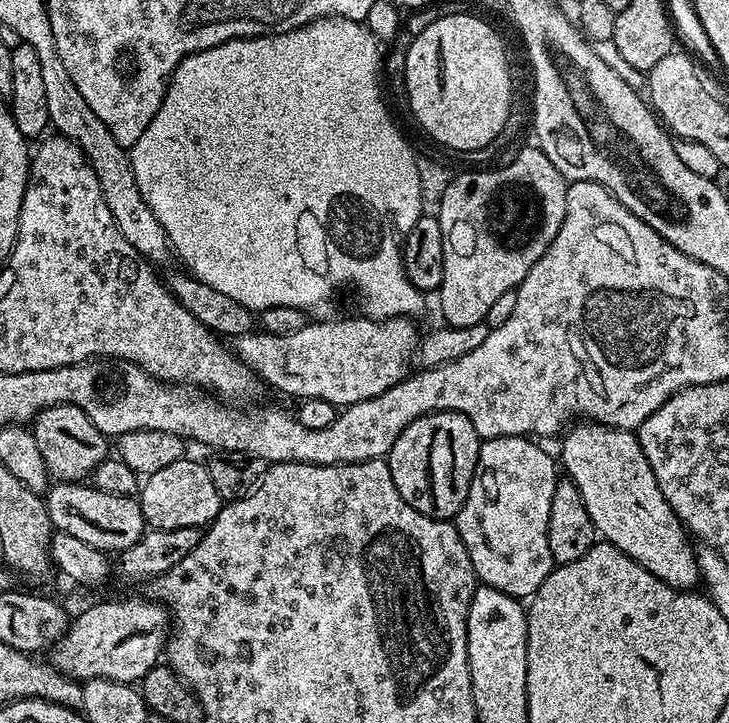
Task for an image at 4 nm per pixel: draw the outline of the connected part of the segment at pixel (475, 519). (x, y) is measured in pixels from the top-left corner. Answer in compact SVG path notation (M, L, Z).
M499 436L493 440L484 440L478 450L478 462L470 490L466 494L466 502L454 517L458 534L470 554L477 581L517 598L531 598L540 589L542 582L546 582L554 567L548 541L548 523L550 502L558 483L558 464L553 453L551 456L546 449L536 444L539 443L527 436Z

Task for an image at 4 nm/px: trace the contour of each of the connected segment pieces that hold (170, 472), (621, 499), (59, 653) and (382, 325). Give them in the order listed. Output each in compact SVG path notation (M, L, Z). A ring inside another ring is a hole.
M191 458L173 462L170 466L150 474L143 481L138 493L144 523L149 529L178 530L179 528L203 529L219 514L222 501L207 467Z
M576 422L567 429L563 440L560 456L558 452L559 463L563 471L564 468L568 471L565 472L567 479L578 488L578 494L582 494L582 502L586 502L586 514L590 514L597 533L671 588L695 589L695 584L701 583L700 567L696 561L697 549L692 548L693 541L689 533L666 502L658 486L658 478L654 478L654 470L650 470L650 462L646 462L646 454L642 454L639 435L632 430L607 428L605 424Z
M108 600L105 604L92 604L80 617L68 625L68 632L54 645L50 663L72 680L85 681L106 678L114 682L135 685L152 668L161 663L170 635L170 613L163 604L145 600Z
M395 316L389 320L324 320L321 324L305 323L302 330L294 334L275 336L263 330L253 330L235 337L234 351L236 356L265 385L277 388L288 396L295 398L326 398L326 402L337 406L357 404L374 398L390 386L409 375L408 363L413 363L418 347L418 331L411 319Z

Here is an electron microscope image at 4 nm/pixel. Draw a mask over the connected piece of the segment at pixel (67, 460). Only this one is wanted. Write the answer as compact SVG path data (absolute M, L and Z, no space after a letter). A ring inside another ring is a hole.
M59 404L42 410L36 415L31 430L34 442L38 442L38 450L42 453L42 462L46 462L46 470L53 481L87 481L92 471L109 459L109 437L103 436L98 426L94 426L94 422L90 422L78 406Z

